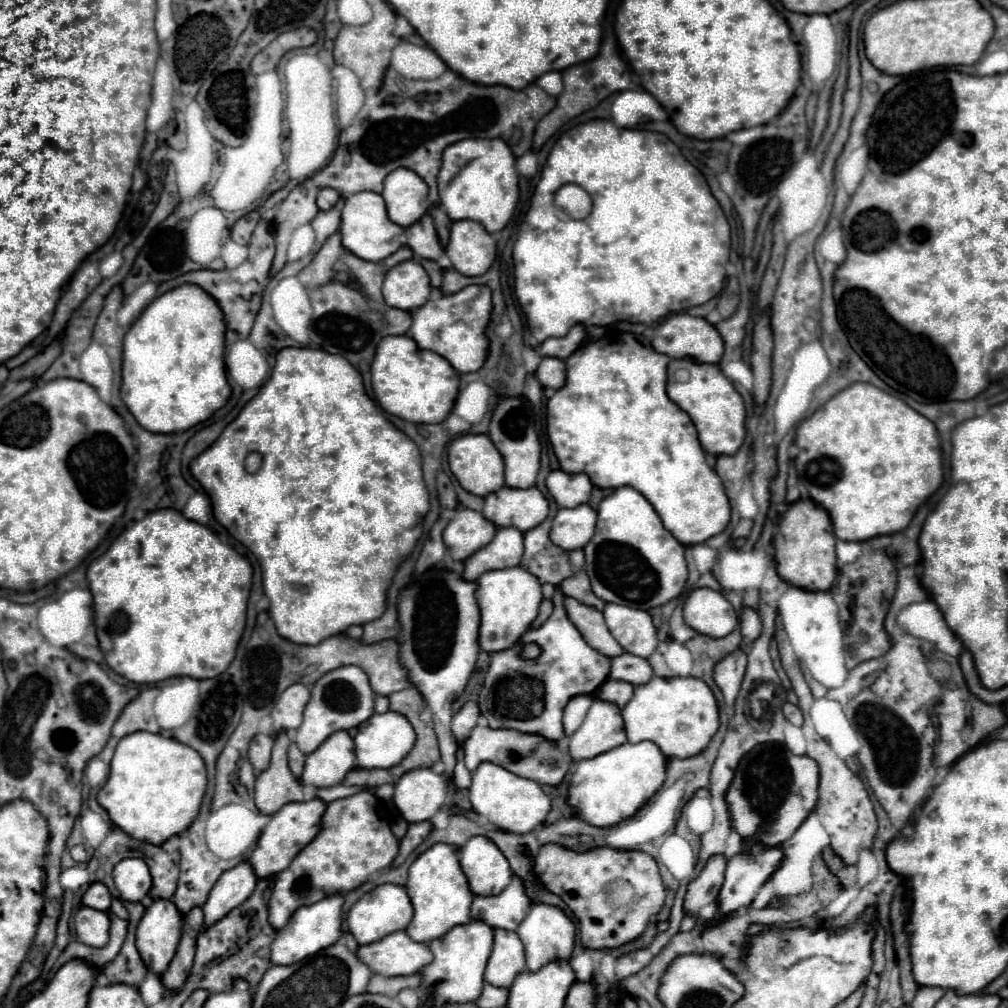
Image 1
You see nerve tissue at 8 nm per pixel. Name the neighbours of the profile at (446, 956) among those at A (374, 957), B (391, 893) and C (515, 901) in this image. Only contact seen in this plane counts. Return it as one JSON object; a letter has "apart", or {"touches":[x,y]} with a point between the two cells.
{"A":{"touches":[431,961]},"B":"apart","C":{"touches":[485,922]}}

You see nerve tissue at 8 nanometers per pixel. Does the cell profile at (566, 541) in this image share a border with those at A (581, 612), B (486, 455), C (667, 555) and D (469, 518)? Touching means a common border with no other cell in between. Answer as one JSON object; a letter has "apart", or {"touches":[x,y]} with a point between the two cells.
{"A":"apart","B":"apart","C":{"touches":[594,528]},"D":"apart"}

